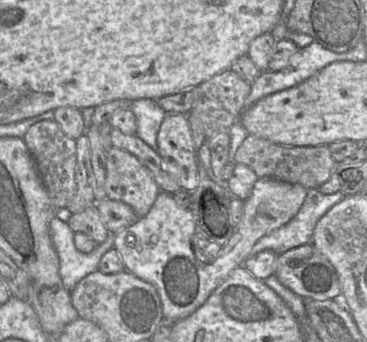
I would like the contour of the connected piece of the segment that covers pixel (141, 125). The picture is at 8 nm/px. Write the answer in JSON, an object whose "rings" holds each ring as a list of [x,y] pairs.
{"rings":[[[153,99],[135,100],[128,107],[136,117],[136,135],[157,151],[157,136],[166,111]]]}

